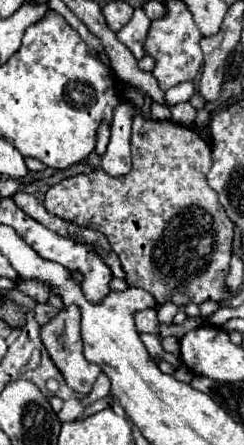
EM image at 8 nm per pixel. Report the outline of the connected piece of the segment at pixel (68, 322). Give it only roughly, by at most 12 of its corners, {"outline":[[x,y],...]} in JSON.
{"outline":[[78,307],[42,327],[66,383],[88,395],[100,367],[86,361]]}

